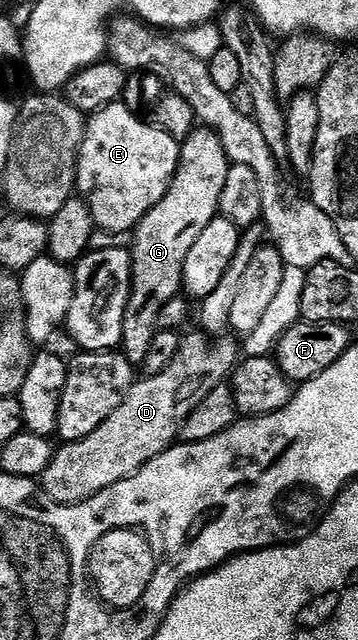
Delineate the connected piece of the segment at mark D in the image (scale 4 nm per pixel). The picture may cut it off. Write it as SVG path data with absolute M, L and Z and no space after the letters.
M204 331L185 332L174 357L159 374L145 376L102 424L82 440L62 443L54 451L49 465L39 477L39 488L58 504L79 504L88 501L95 492L135 475L148 460L166 452L178 439L179 426L191 414L201 397L226 379L227 368L217 364L217 352Z

